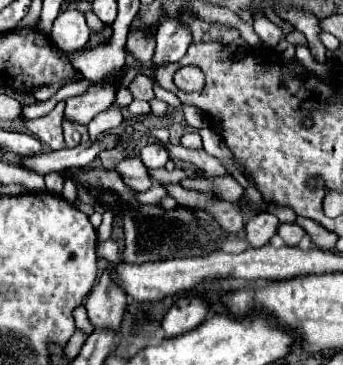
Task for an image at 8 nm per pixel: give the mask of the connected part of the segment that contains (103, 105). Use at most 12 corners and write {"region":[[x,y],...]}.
{"region":[[113,80],[67,98],[67,122],[87,124],[115,100]]}

